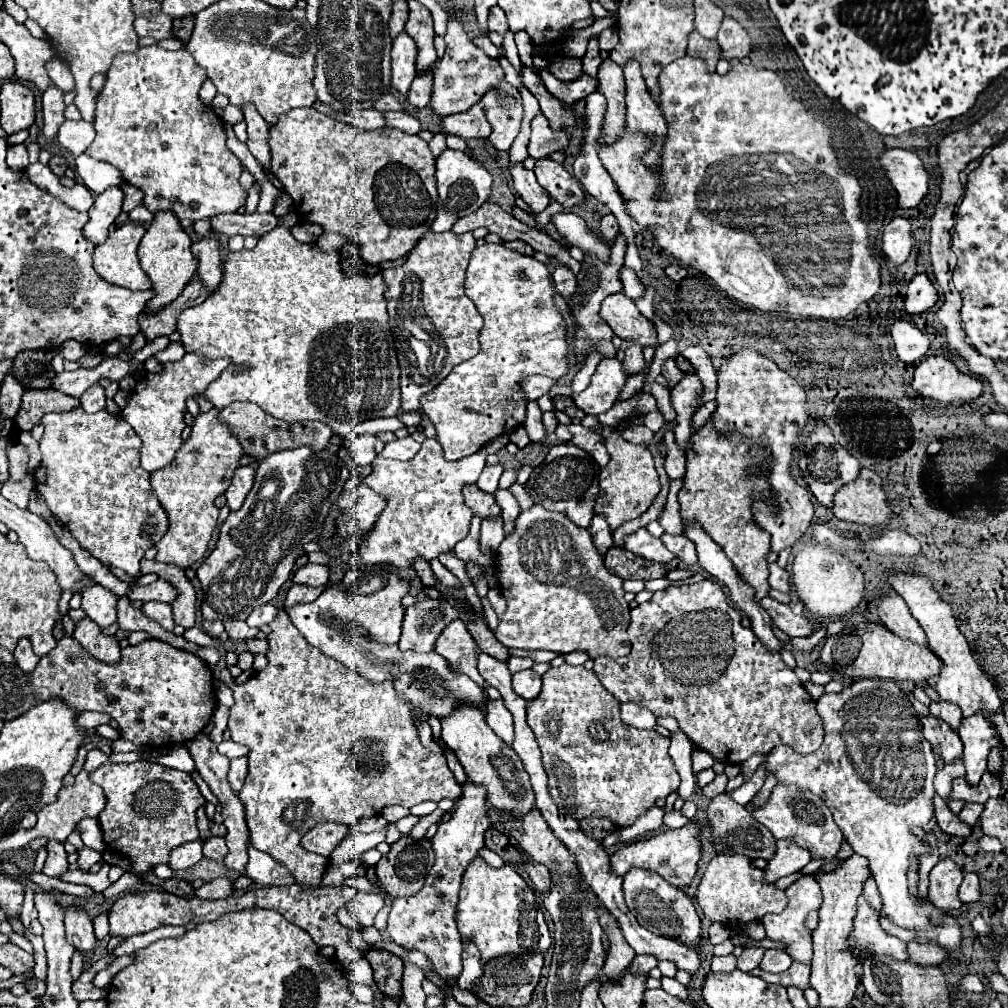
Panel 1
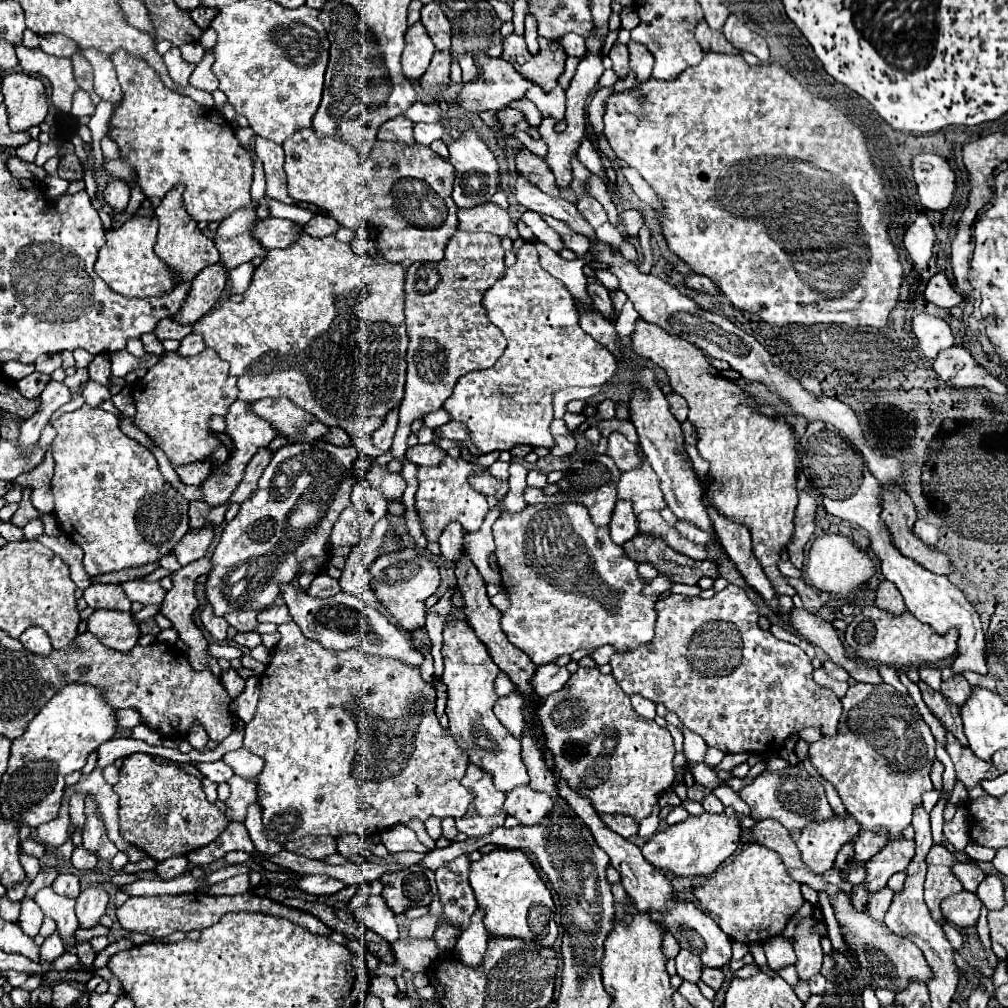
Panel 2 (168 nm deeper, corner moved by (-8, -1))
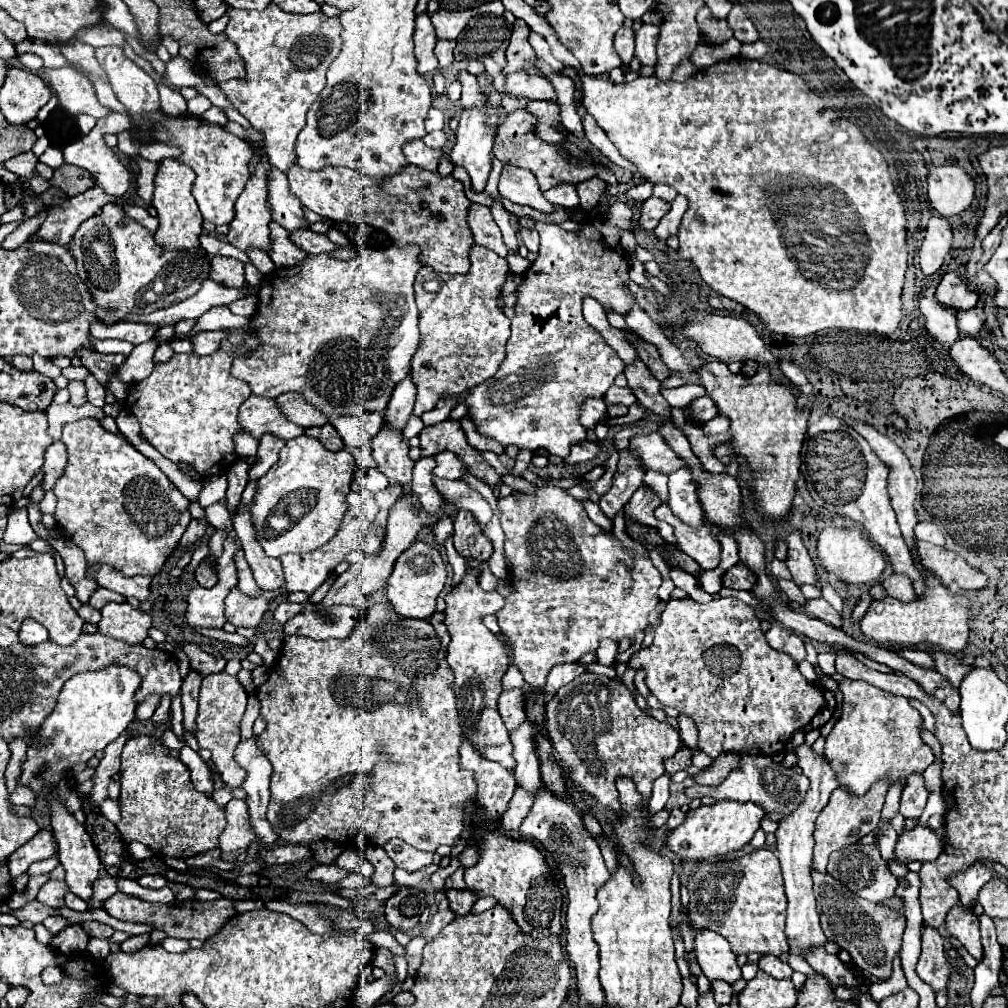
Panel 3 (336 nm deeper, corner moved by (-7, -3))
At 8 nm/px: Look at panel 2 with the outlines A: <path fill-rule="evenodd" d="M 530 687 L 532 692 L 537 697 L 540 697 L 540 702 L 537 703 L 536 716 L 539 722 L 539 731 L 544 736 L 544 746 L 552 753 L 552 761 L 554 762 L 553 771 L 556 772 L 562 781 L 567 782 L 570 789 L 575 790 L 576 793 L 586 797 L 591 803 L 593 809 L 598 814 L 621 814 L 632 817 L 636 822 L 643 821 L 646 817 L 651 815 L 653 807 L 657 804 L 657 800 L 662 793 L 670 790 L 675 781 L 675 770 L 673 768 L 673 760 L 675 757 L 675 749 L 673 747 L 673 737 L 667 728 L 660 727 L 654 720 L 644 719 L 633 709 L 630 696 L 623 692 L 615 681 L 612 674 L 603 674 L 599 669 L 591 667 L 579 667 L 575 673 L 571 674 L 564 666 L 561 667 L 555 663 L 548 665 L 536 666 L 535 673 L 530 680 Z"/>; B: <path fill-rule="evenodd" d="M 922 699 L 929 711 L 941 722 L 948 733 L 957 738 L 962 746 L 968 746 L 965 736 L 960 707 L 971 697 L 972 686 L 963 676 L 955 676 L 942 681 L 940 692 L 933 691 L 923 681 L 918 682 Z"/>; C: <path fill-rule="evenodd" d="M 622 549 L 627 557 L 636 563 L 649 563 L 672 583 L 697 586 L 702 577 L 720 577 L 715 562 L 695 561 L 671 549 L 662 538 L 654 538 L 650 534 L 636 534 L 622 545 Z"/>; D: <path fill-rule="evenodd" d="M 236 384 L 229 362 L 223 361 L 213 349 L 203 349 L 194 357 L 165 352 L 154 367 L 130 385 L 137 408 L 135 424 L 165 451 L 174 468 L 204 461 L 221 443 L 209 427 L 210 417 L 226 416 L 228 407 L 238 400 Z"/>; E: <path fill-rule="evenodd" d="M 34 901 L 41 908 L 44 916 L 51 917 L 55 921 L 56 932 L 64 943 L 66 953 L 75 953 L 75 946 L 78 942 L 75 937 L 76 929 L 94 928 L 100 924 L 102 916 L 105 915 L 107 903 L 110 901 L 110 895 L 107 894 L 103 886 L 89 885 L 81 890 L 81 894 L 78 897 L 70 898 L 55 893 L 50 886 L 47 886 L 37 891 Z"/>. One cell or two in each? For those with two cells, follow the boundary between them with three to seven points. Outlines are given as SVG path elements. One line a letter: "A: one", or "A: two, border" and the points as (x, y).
A: two, border (571, 674), (562, 687), (540, 700)
B: two, border (940, 691), (949, 700), (959, 707)
C: one
D: one
E: two, border (76, 898), (73, 910), (79, 927)

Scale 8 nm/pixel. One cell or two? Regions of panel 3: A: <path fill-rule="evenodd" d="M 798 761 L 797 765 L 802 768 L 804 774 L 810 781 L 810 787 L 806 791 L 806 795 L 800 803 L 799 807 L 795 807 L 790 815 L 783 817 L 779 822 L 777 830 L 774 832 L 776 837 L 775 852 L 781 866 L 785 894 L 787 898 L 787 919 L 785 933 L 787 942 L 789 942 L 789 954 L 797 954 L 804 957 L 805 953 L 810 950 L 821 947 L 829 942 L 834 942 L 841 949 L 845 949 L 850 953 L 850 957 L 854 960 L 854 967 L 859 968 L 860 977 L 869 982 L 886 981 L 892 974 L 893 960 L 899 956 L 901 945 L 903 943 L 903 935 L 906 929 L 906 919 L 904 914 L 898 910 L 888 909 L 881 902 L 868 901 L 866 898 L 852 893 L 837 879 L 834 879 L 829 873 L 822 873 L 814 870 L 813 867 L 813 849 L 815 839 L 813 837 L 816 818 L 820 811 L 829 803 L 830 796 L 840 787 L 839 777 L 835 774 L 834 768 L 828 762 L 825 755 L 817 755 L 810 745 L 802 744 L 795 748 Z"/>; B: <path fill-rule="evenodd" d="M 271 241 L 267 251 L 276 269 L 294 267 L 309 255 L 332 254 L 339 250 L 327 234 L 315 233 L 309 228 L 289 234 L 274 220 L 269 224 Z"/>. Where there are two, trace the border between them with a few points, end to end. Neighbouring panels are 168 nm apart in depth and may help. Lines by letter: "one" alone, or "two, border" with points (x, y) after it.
A: two, border (813, 869), (810, 872), (812, 892), (819, 924), (827, 940)
B: two, border (290, 234), (289, 238), (299, 248), (302, 248), (309, 254)

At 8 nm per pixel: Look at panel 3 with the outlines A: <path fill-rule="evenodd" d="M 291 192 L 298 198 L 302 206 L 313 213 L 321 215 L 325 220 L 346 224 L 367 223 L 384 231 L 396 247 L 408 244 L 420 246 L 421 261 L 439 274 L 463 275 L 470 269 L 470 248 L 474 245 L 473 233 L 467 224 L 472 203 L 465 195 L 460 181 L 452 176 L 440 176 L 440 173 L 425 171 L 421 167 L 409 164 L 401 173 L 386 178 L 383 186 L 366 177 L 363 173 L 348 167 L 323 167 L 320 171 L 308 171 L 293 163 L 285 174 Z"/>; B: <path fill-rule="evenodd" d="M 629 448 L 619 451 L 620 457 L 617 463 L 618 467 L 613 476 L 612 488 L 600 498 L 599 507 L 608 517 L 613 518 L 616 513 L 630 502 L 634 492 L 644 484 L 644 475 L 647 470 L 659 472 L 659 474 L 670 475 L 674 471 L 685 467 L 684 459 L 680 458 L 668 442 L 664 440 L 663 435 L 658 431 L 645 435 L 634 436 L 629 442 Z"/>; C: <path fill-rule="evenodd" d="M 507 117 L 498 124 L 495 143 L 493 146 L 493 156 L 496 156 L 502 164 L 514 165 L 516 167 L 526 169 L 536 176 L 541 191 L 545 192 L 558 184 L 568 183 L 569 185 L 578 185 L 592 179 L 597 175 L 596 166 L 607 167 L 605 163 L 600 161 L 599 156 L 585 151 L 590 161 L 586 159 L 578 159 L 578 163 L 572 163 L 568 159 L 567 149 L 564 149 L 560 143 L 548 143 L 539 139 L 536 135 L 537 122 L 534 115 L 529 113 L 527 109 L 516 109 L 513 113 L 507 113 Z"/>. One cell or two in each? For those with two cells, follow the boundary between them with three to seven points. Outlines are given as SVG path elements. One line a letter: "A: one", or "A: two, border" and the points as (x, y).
A: one
B: two, border (629, 448), (638, 456), (646, 470)
C: one

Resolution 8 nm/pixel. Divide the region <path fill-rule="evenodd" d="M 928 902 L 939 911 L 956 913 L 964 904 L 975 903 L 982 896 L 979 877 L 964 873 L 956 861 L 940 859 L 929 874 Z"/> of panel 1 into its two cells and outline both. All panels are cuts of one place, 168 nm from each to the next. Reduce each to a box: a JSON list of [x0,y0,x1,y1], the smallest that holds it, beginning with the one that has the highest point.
[[928,859,964,913],[958,872,982,905]]

